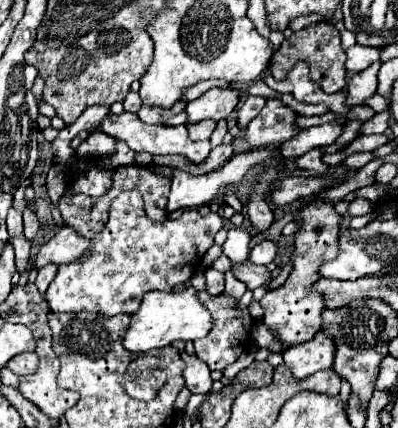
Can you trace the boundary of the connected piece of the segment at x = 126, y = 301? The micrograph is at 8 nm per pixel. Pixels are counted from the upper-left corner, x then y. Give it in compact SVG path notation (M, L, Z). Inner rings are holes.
M137 190L131 192L121 192L111 208L109 208L109 222L107 226L93 236L93 250L91 256L83 256L83 260L71 262L71 264L61 264L57 276L49 284L45 292L45 300L49 302L49 308L53 312L99 312L105 316L117 316L117 314L135 314L141 298L149 290L163 290L171 292L175 284L183 284L193 276L193 268L201 262L203 254L214 244L214 236L217 230L223 228L223 219L215 212L209 212L205 216L199 214L199 210L185 210L181 218L177 220L163 220L163 222L153 222L147 218L143 210L143 200Z

